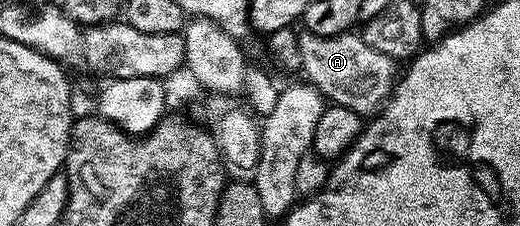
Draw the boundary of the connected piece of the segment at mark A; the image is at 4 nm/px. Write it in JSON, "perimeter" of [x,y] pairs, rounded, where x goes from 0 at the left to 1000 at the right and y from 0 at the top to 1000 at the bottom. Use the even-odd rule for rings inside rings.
{"perimeter":[[[581,137],[571,150],[579,319],[633,460],[669,473],[704,527],[727,496],[758,394],[769,305],[760,257],[731,243],[731,226],[700,190],[694,142],[675,137],[617,164]]]}

